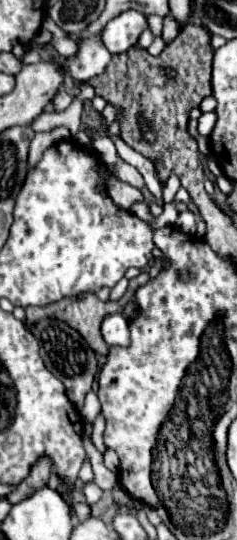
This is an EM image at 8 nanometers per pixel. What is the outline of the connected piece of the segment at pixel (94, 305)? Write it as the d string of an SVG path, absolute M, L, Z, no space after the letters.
M141 272L139 276L135 276L133 280L129 280L127 292L125 292L124 296L118 301L107 300L107 302L101 302L95 294L87 292L87 294L81 294L81 296L63 298L63 300L59 300L59 302L47 304L47 306L27 306L27 308L25 308L25 312L27 312L27 324L35 324L35 322L39 322L41 318L59 318L59 320L67 322L71 328L79 330L79 334L85 338L85 342L87 342L95 352L99 352L99 354L105 356L105 354L109 352L109 346L105 344L105 340L103 340L103 336L101 336L101 330L99 330L101 320L103 320L107 314L111 314L111 312L121 312L129 301L134 301L135 290L137 290L143 282L147 282L147 280L149 280L149 274L147 274L147 272Z

